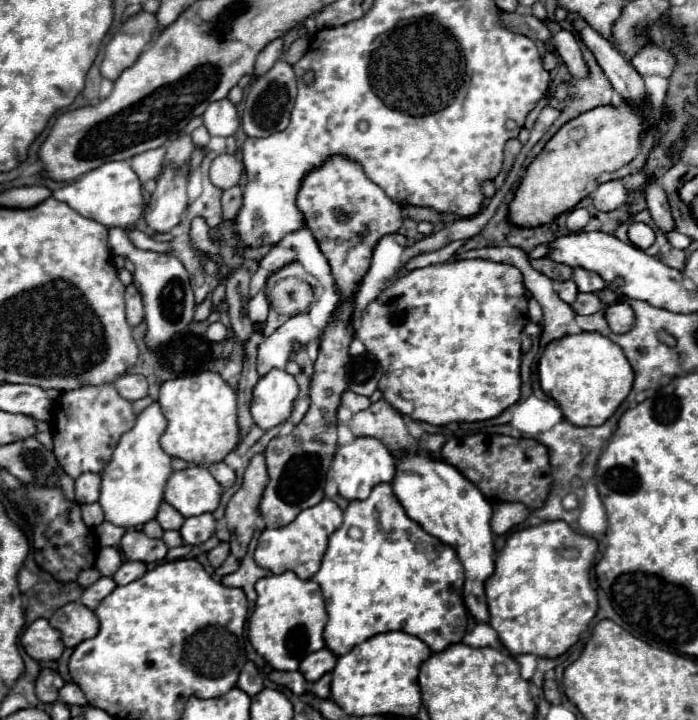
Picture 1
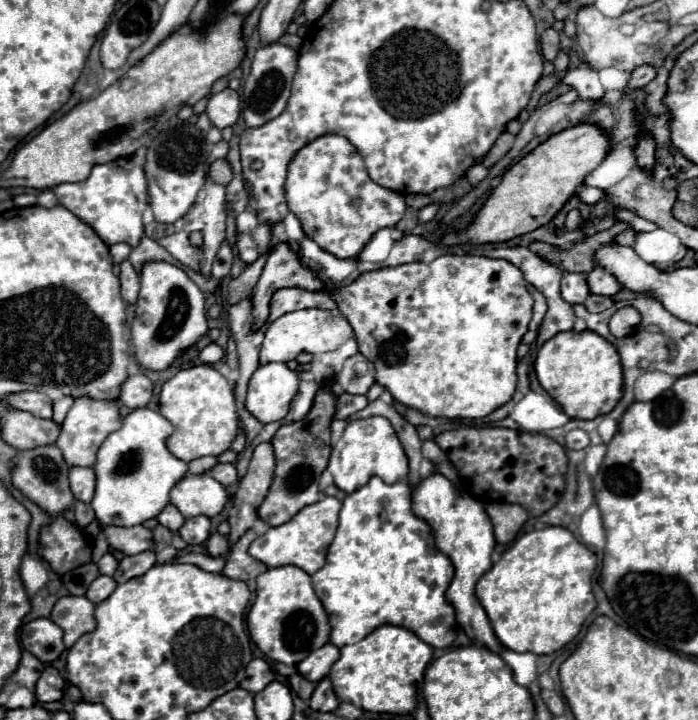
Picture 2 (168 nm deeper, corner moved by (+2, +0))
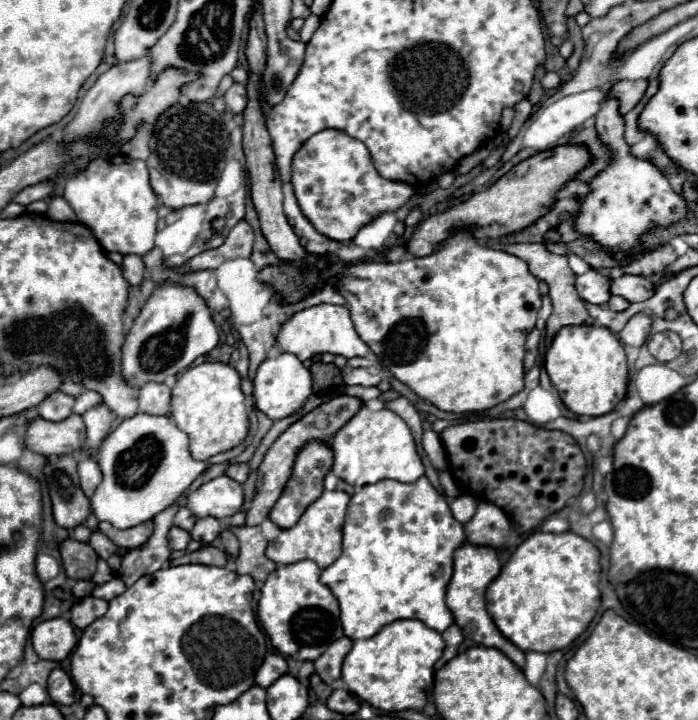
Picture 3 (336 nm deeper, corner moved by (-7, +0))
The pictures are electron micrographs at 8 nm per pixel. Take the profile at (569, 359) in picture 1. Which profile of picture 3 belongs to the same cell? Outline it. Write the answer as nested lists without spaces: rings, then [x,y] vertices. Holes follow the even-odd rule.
[[[564,326],[546,352],[546,372],[568,410],[582,416],[602,416],[626,396],[628,358],[620,340],[604,326]]]

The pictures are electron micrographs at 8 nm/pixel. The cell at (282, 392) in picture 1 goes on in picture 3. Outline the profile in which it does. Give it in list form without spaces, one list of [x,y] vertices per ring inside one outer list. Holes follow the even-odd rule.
[[[288,352],[276,354],[266,358],[254,376],[254,400],[256,408],[262,410],[272,420],[282,420],[286,416],[292,416],[296,410],[300,410],[306,402],[306,398],[312,394],[312,376],[310,370]]]

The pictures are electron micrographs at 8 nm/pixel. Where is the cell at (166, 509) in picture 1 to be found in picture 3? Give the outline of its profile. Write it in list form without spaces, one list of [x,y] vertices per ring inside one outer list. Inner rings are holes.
[[[180,506],[178,514],[174,516],[174,526],[184,528],[184,530],[192,530],[194,522],[196,522],[196,516],[194,516],[186,506]]]

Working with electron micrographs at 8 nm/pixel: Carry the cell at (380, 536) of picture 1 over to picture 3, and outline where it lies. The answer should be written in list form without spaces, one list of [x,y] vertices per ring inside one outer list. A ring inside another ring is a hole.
[[[426,476],[412,484],[380,480],[376,484],[362,486],[348,504],[342,556],[324,568],[320,576],[320,582],[326,584],[338,598],[344,634],[352,640],[372,638],[382,626],[402,618],[416,618],[428,628],[444,632],[450,624],[454,624],[446,606],[446,586],[452,578],[452,554],[464,544],[464,540],[464,526],[452,516],[444,494],[440,494]]]

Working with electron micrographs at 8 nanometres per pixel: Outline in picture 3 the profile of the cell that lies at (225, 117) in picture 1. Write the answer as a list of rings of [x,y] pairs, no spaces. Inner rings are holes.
[[[232,84],[228,88],[228,92],[224,94],[224,100],[226,100],[226,106],[234,112],[234,114],[242,114],[244,108],[246,108],[246,86],[244,84]]]

